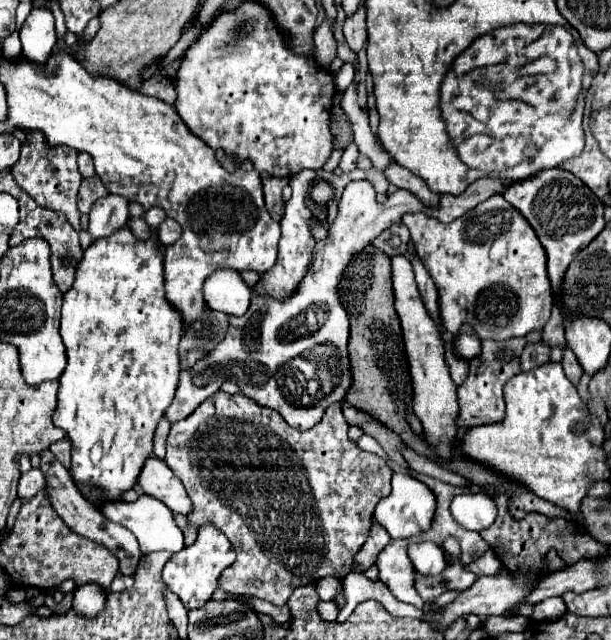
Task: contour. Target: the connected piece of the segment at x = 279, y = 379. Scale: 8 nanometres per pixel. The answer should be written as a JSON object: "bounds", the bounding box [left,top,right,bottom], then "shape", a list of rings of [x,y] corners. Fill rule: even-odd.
{"bounds":[165,177,515,429],"shape":[[[481,177],[477,179],[473,185],[469,185],[469,189],[465,189],[465,193],[461,195],[441,195],[439,207],[437,209],[425,209],[425,205],[421,205],[421,201],[417,201],[417,197],[409,191],[397,189],[395,193],[391,193],[387,197],[385,203],[377,203],[375,199],[375,189],[369,181],[351,181],[345,191],[343,197],[339,201],[339,215],[337,219],[329,225],[329,235],[323,241],[317,241],[315,251],[313,251],[313,263],[311,269],[307,271],[305,279],[301,281],[297,293],[293,293],[293,297],[285,299],[285,301],[277,301],[277,299],[269,299],[265,295],[257,295],[255,287],[253,287],[253,301],[251,307],[247,309],[247,313],[243,317],[229,317],[229,327],[227,333],[223,337],[223,341],[219,345],[215,345],[201,361],[197,361],[193,367],[185,369],[179,373],[179,385],[175,391],[175,399],[169,405],[169,409],[165,411],[165,417],[169,419],[169,423],[181,421],[185,417],[189,417],[209,395],[213,395],[223,381],[233,381],[235,385],[239,385],[241,393],[251,397],[253,401],[275,409],[277,413],[281,413],[281,417],[295,429],[311,429],[313,425],[317,425],[317,421],[321,421],[325,409],[331,403],[339,403],[345,399],[345,393],[351,387],[351,369],[349,369],[349,357],[347,357],[347,341],[349,341],[349,317],[347,311],[339,299],[339,281],[341,275],[347,267],[347,263],[351,261],[351,257],[355,253],[359,253],[361,249],[365,249],[377,235],[381,235],[385,229],[389,229],[393,223],[401,223],[401,217],[405,213],[427,213],[435,219],[439,219],[441,223],[451,223],[459,217],[463,217],[467,211],[471,211],[473,207],[477,207],[479,203],[487,201],[493,195],[503,195],[507,187],[511,187],[515,181],[511,179],[501,179],[501,177]],[[329,373],[331,383],[327,383],[325,379],[325,387],[323,381],[317,379],[317,375],[325,375]],[[309,379],[317,379],[319,381],[319,389],[307,389]],[[331,385],[341,385],[341,389],[331,389]]]}

